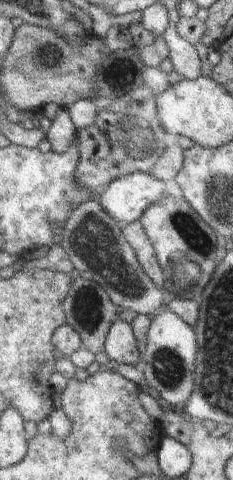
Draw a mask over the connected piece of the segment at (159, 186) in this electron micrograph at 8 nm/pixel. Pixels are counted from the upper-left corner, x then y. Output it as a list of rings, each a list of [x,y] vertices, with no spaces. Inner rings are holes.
[[[136,172],[117,177],[97,198],[105,212],[124,226],[139,221],[143,211],[163,195],[169,195],[164,182]]]

